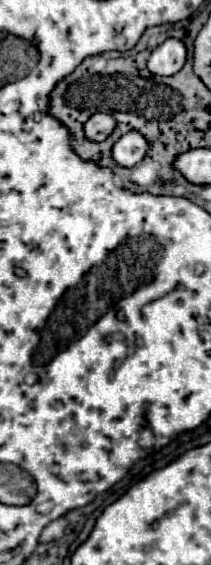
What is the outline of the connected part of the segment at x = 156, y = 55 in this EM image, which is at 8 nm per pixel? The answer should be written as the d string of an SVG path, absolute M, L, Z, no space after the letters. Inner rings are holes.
M171 38L151 52L147 60L147 68L155 76L173 76L183 68L185 58L187 58L187 50L183 42Z

